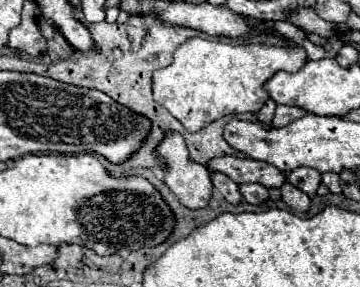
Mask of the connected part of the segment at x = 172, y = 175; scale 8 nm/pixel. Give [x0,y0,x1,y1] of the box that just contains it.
[157,133,211,209]

